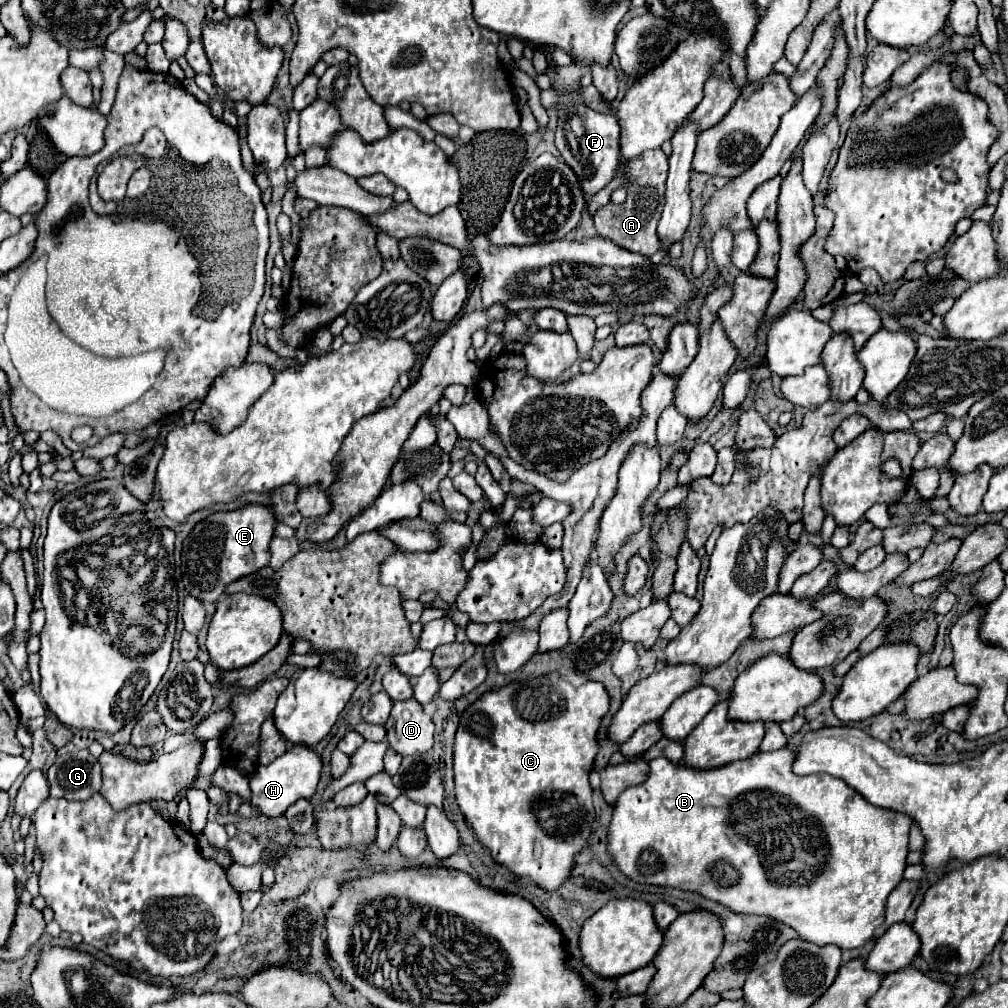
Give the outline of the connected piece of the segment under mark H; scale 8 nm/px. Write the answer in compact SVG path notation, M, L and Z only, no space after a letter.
M288 746L282 756L278 756L268 766L256 766L256 774L250 776L250 804L258 808L260 816L276 818L282 816L288 806L300 798L310 798L316 792L322 772L320 756L306 746Z

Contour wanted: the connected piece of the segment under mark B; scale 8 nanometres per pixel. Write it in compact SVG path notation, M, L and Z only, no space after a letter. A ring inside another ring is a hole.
M782 748L776 752L756 752L754 756L746 760L738 760L738 762L732 762L714 770L696 770L686 764L672 764L664 756L652 760L648 780L640 786L632 786L626 792L622 792L614 804L614 816L608 828L608 854L612 862L618 866L622 874L626 874L630 880L638 884L670 886L670 888L680 888L686 892L696 892L708 900L728 906L736 914L756 914L756 916L766 916L766 918L784 922L786 926L794 928L800 938L816 946L836 944L842 950L864 946L874 936L874 932L882 926L886 898L902 880L902 874L906 868L906 856L908 856L908 830L914 822L912 818L904 814L896 814L894 810L872 806L856 790L852 790L842 778L830 776L830 774L796 776L792 772L792 762L794 762L794 752L788 748ZM730 866L740 874L734 886L730 886Z

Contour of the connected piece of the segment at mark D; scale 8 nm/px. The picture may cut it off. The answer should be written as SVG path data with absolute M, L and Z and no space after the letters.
M414 698L394 702L392 714L386 722L386 732L388 746L400 752L402 756L430 752L434 744L432 718L422 710L422 706Z

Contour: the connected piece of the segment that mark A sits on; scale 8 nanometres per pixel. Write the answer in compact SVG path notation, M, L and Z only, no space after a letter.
M656 148L656 150L646 150L640 154L640 158L632 158L622 166L624 176L630 178L626 184L628 196L624 204L614 204L608 202L606 206L598 208L594 216L594 226L600 236L614 240L618 246L638 252L644 256L656 254L660 250L660 238L656 232L662 208L664 208L664 192L666 192L666 176L668 176L668 156Z

